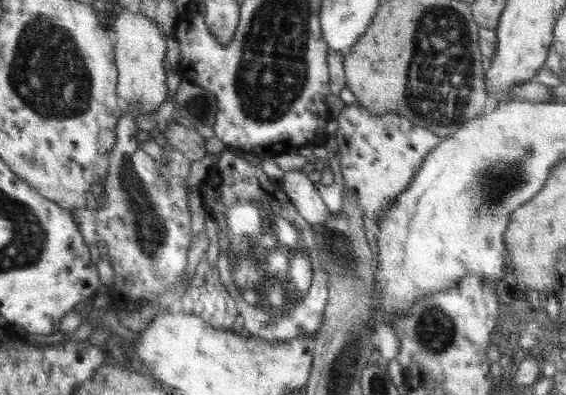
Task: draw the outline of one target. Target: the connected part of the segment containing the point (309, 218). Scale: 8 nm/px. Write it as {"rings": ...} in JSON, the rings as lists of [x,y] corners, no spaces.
{"rings":[[[300,169],[285,172],[283,181],[283,189],[299,215],[311,225],[326,225],[333,214],[319,196],[313,180]]]}

